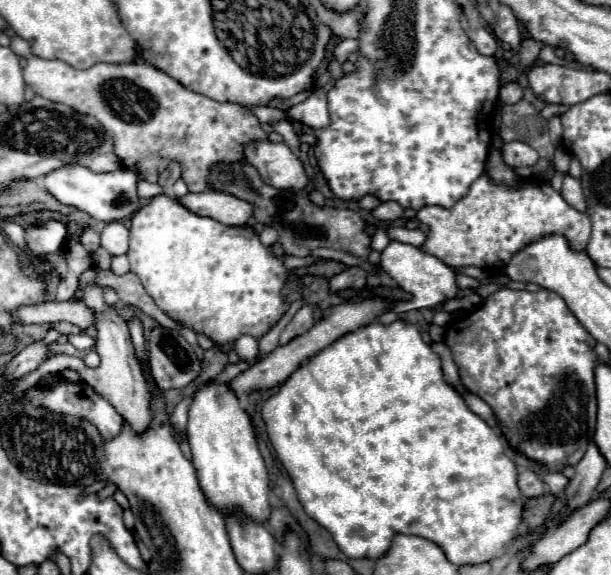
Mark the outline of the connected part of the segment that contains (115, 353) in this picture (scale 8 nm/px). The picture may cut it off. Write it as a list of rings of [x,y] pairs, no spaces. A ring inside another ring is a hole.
[[[90,265],[80,277],[78,277],[78,287],[80,287],[80,297],[78,301],[82,301],[90,311],[94,311],[94,327],[98,331],[96,337],[96,351],[100,355],[100,365],[96,369],[90,369],[84,365],[82,359],[78,357],[68,357],[68,355],[58,355],[52,357],[48,361],[44,361],[44,365],[40,365],[36,371],[28,373],[26,377],[20,379],[18,383],[18,391],[24,391],[32,385],[38,385],[40,377],[44,377],[46,373],[62,373],[64,369],[74,369],[80,373],[82,381],[86,385],[90,385],[98,395],[102,395],[130,425],[136,433],[148,429],[152,425],[152,411],[150,411],[150,387],[148,381],[142,373],[142,367],[134,355],[134,347],[128,335],[128,325],[126,321],[116,313],[116,309],[112,309],[106,301],[104,301],[104,287],[96,283],[96,275],[98,275],[98,267]]]

